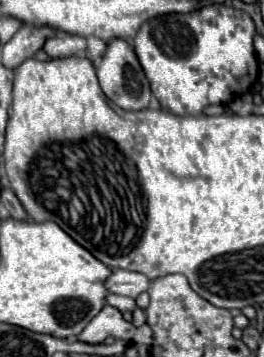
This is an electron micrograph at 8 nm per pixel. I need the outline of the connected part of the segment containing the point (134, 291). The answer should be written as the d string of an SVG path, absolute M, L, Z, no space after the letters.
M113 269L111 277L107 279L105 287L111 291L111 293L117 293L117 295L125 295L125 297L137 297L141 295L143 291L147 291L151 287L151 281L143 275L143 273L137 273L137 271L125 271L125 269Z

